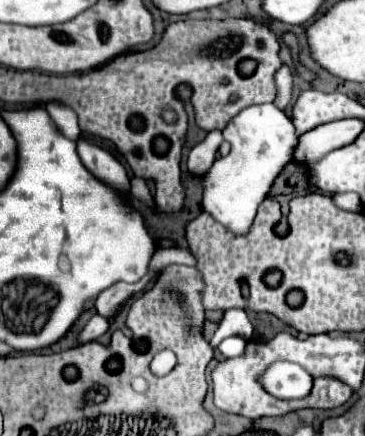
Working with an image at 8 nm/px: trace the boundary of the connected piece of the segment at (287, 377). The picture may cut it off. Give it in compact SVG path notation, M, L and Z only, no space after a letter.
M275 362L269 366L269 372L261 376L261 384L269 394L283 400L305 398L313 388L313 376L297 364Z

